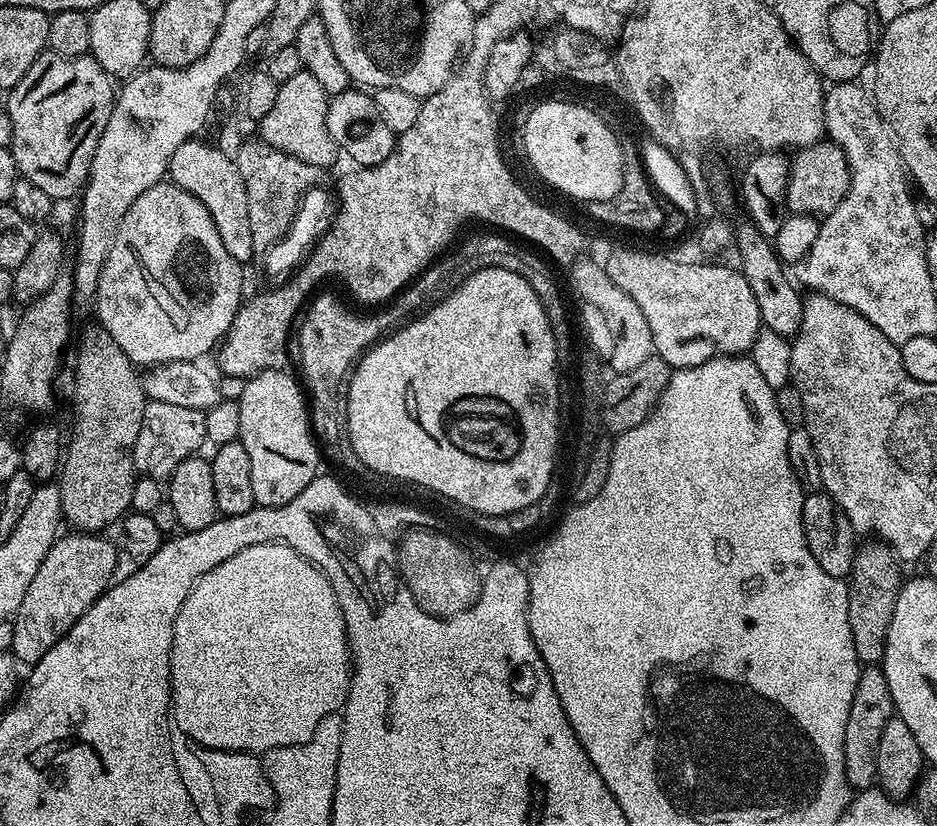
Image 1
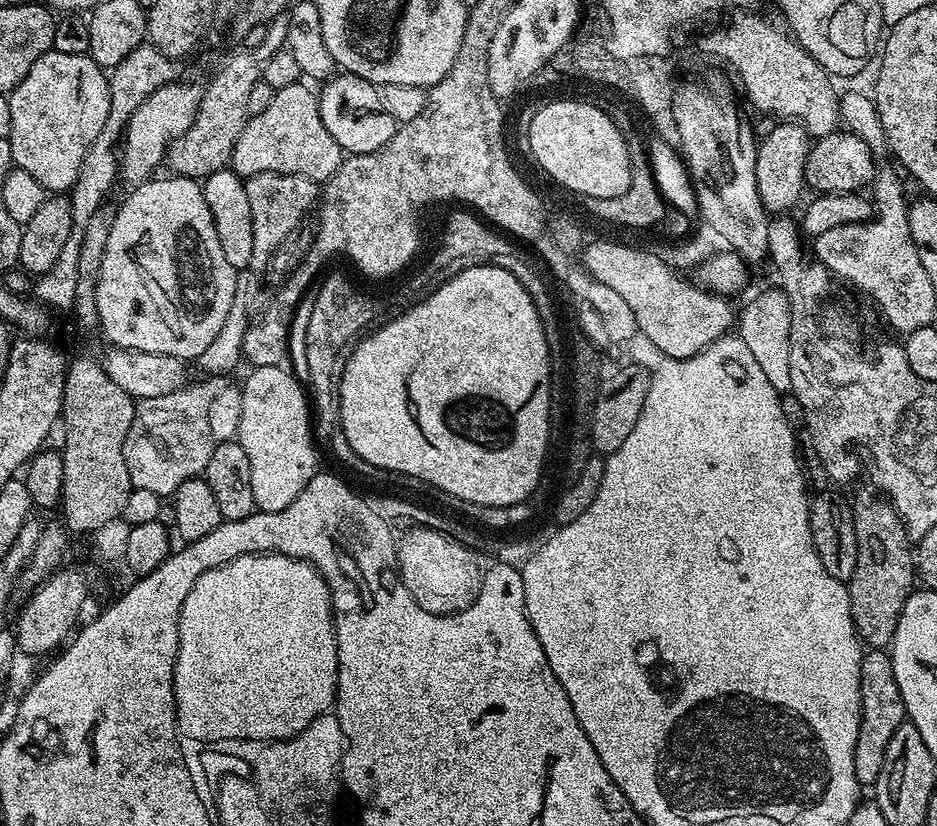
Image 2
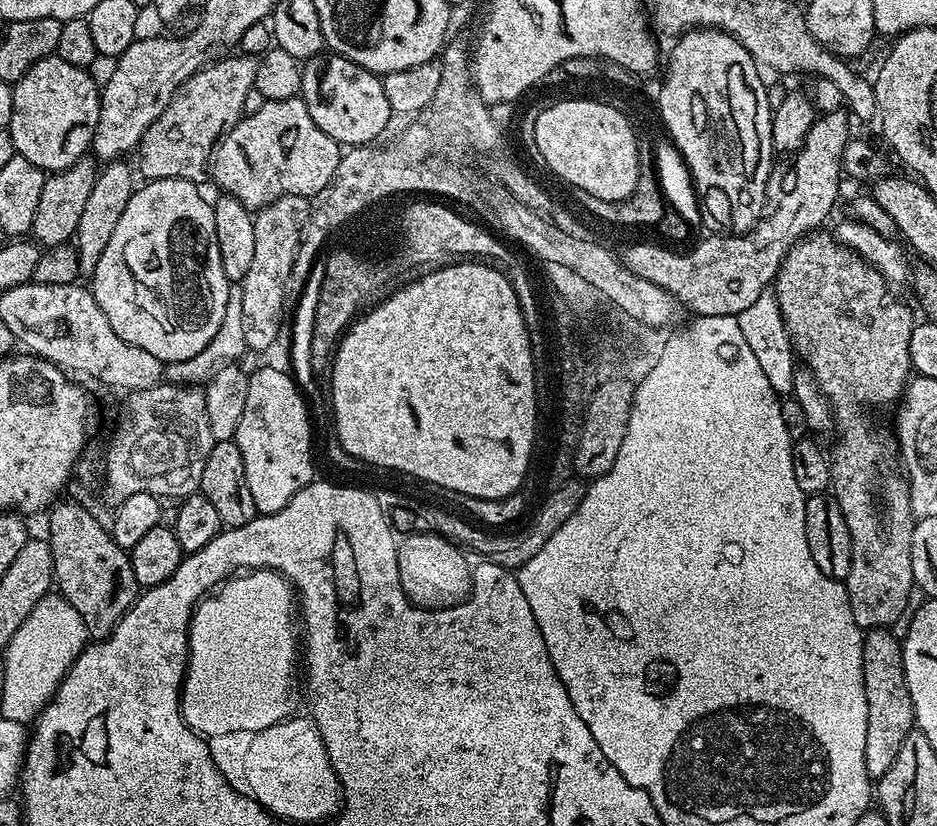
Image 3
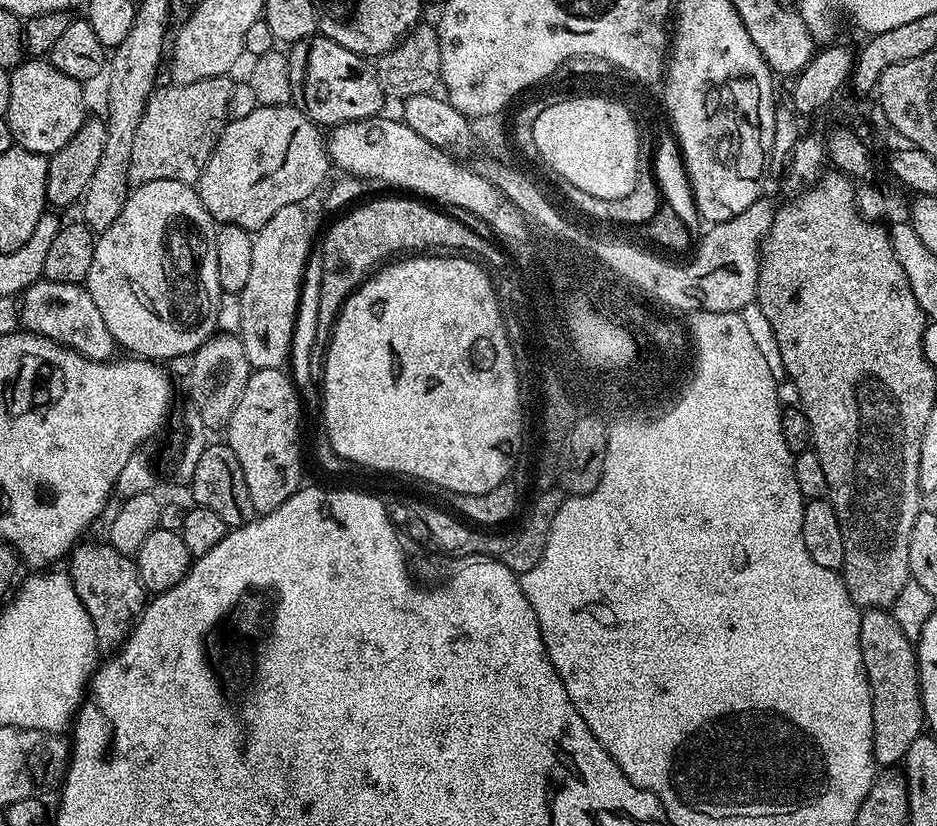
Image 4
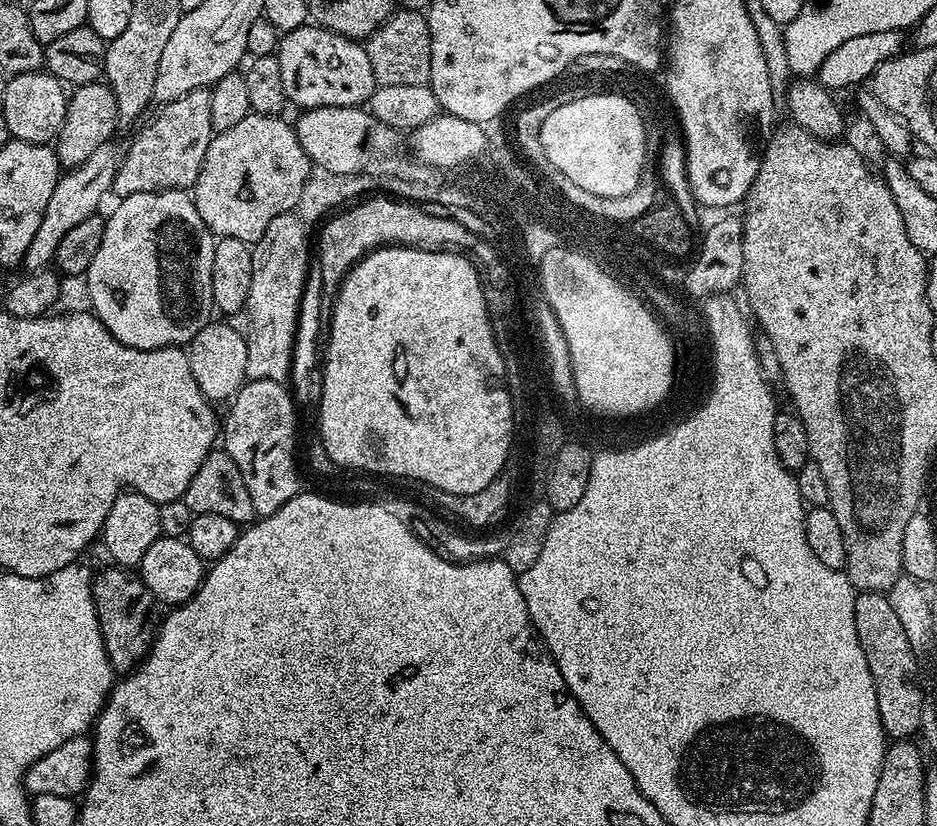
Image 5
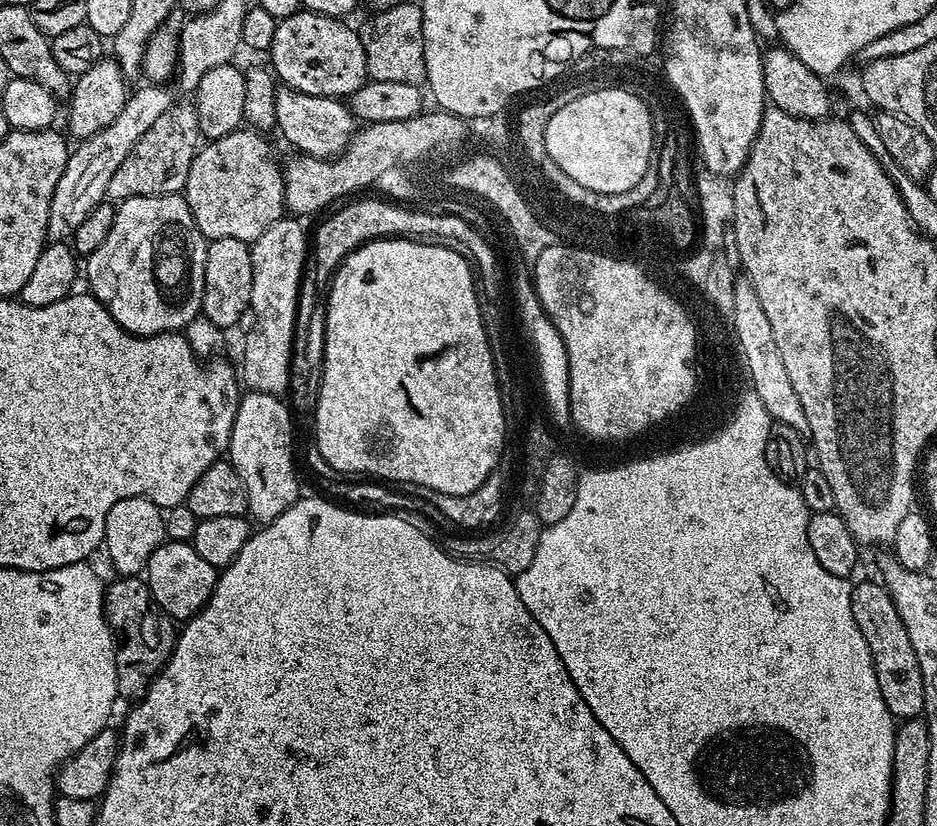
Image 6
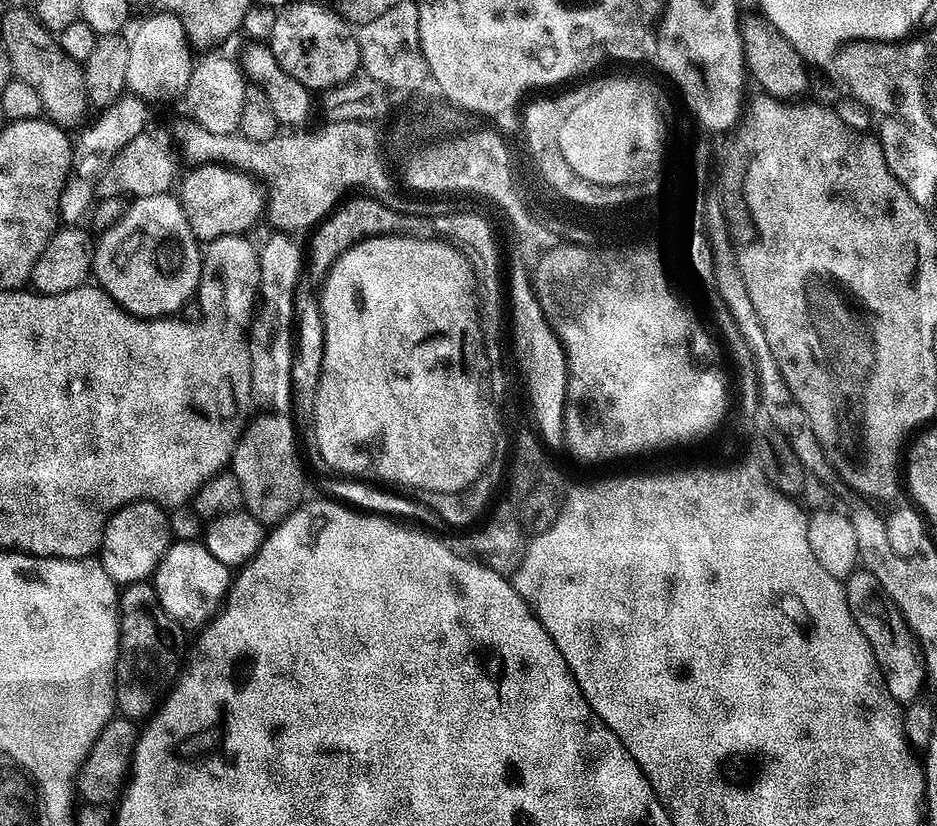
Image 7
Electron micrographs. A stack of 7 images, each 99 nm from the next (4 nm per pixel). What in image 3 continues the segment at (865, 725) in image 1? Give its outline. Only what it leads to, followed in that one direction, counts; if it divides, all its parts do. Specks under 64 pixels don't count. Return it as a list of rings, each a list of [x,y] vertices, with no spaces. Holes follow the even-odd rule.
[[[873,628],[865,635],[862,650],[862,678],[866,686],[866,774],[878,782],[898,755],[906,734],[916,728],[914,702],[910,702],[910,690],[904,673],[904,649],[895,631]]]

